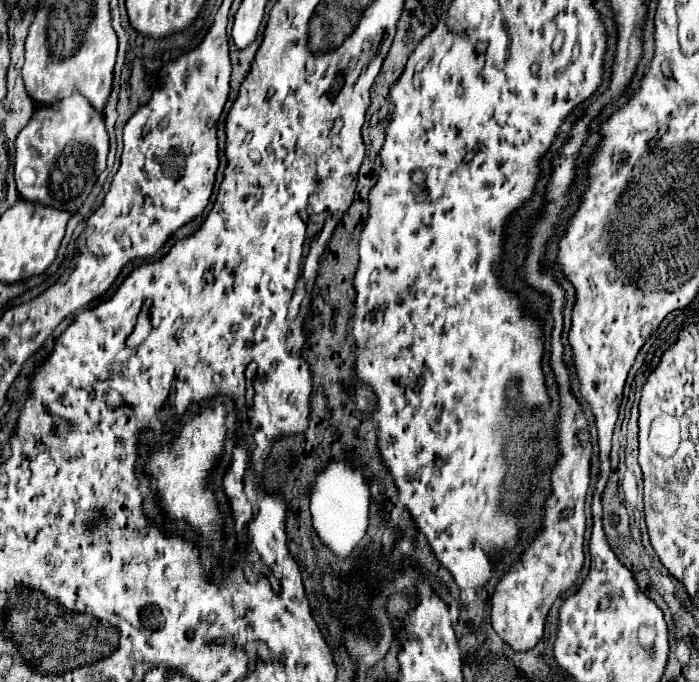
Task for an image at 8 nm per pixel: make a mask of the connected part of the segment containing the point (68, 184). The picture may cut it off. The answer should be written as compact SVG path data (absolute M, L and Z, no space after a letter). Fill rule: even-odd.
M73 92L69 98L37 108L29 124L19 132L15 148L15 180L19 196L27 202L39 202L75 214L89 196L99 174L105 170L109 136L103 114L95 112L79 92ZM27 170L35 172L35 180L27 178Z

